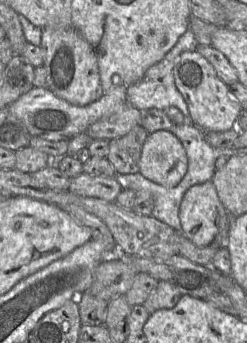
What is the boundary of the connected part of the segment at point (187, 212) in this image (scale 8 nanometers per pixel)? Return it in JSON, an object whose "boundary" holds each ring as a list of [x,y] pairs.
{"boundary":[[[211,180],[193,185],[180,204],[180,233],[199,247],[208,246],[214,242],[220,220],[226,214]]]}

